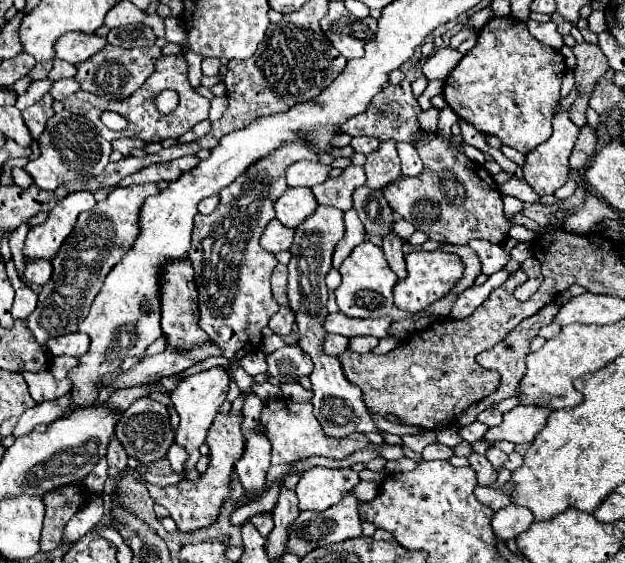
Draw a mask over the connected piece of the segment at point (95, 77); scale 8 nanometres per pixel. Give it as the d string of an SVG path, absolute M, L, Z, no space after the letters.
M106 45L92 59L76 65L78 73L74 75L74 79L80 83L82 91L112 97L112 101L118 101L118 99L130 97L154 73L154 61L160 55L162 55L162 51L158 49L158 45L134 47L134 49L120 49L120 47L114 47L114 45Z

